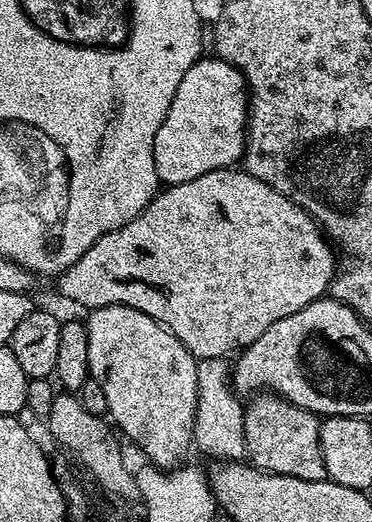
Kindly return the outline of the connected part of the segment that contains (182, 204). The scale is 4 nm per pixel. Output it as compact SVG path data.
M229 167L215 169L181 185L171 184L162 187L140 214L131 218L131 222L103 234L103 238L95 241L91 250L87 250L87 254L79 258L79 262L75 262L66 272L56 277L55 283L58 290L71 303L78 304L79 307L85 308L84 310L116 304L131 306L131 310L139 310L155 318L155 322L159 322L168 332L175 334L175 338L179 338L179 342L187 346L192 356L196 356L198 360L210 360L228 357L230 355L228 352L240 353L247 346L251 346L251 342L255 342L255 338L259 338L259 334L263 334L267 326L275 326L279 318L287 318L287 314L295 314L295 310L303 310L303 306L322 299L330 291L333 277L339 268L339 260L333 257L333 251L335 252L334 245L299 205L279 194L279 190L267 186L267 182L259 182L259 178L255 178L249 172Z

